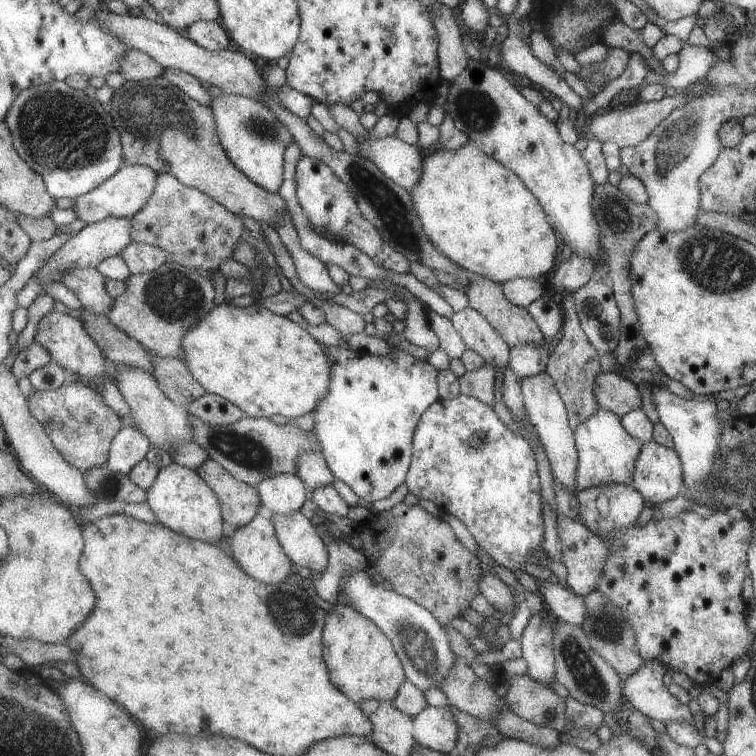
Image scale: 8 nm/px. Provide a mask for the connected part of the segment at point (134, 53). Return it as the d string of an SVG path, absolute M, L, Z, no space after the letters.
M130 49L123 62L121 62L121 74L128 81L145 81L147 79L161 78L165 75L166 68L161 66L155 58L140 50Z

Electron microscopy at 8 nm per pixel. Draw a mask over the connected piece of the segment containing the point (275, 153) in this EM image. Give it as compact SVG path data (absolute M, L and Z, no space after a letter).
M223 92L213 98L211 110L215 114L217 132L229 160L255 184L259 184L271 194L279 194L284 183L285 152L287 146L295 142L291 130L263 101L247 96Z

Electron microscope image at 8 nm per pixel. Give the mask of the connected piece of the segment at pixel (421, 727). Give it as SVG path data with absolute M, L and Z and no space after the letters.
M426 705L419 714L411 717L413 740L417 745L440 753L453 750L456 742L457 726L448 706Z

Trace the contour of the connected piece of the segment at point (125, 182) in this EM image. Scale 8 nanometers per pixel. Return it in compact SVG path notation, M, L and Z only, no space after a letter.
M126 164L115 176L109 178L99 188L77 197L73 210L76 216L87 224L103 221L109 217L134 217L143 210L155 194L157 178L159 178L159 173L153 170L153 167Z

